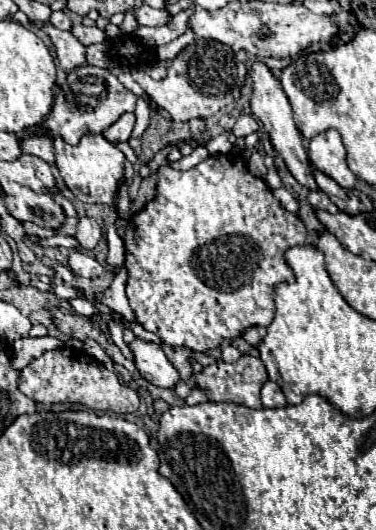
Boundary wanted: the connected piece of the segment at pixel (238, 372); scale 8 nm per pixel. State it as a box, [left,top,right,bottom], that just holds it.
[194,355,268,409]

